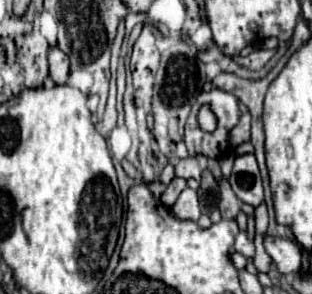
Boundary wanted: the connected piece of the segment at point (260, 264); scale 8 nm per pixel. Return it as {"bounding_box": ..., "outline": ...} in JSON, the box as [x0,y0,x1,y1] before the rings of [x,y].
{"bounding_box":[253,235,271,273],"outline":[[[261,235],[255,237],[255,257],[253,257],[253,265],[261,273],[267,273],[271,269],[271,257],[267,255],[267,251],[263,247],[263,237]]]}

